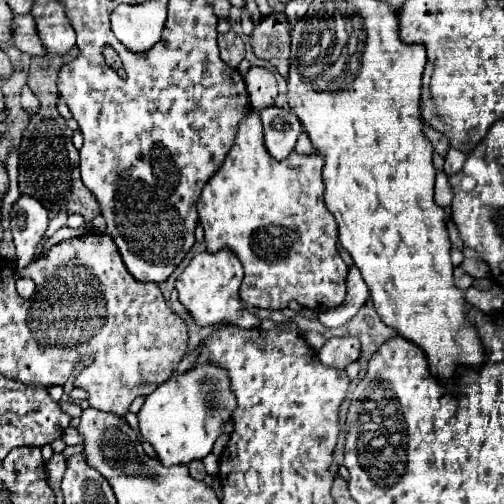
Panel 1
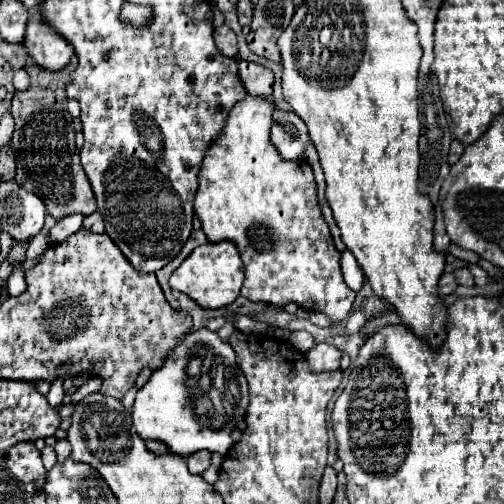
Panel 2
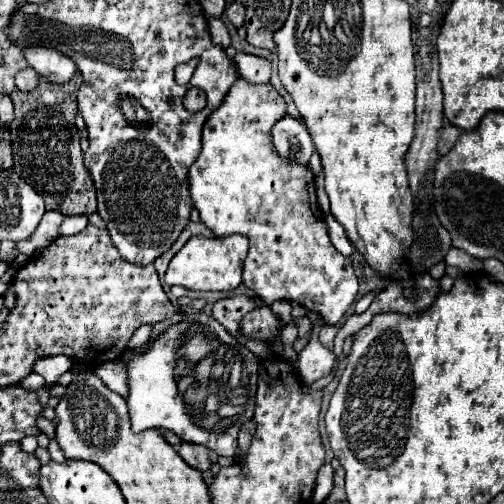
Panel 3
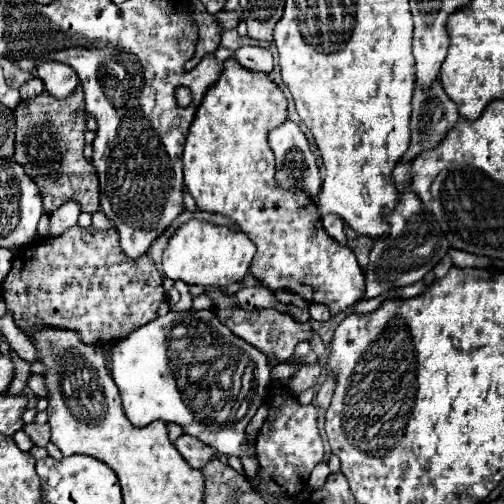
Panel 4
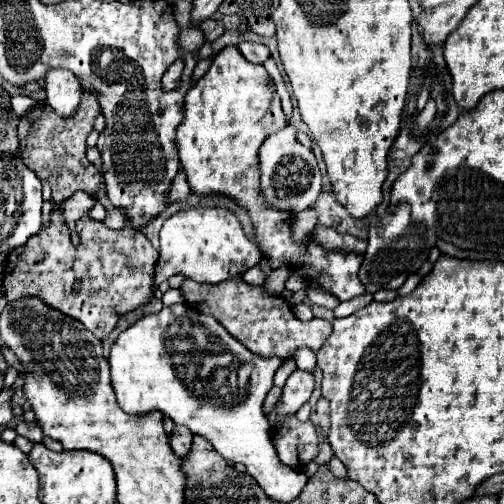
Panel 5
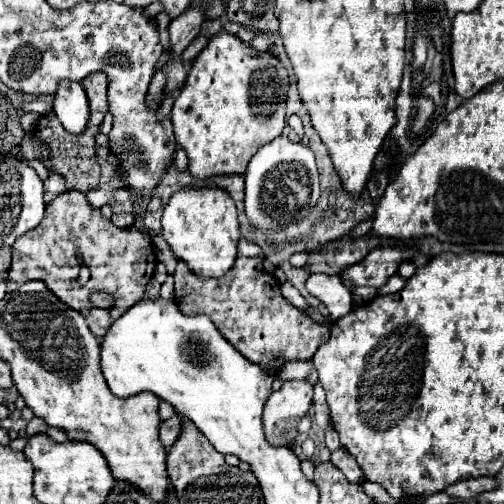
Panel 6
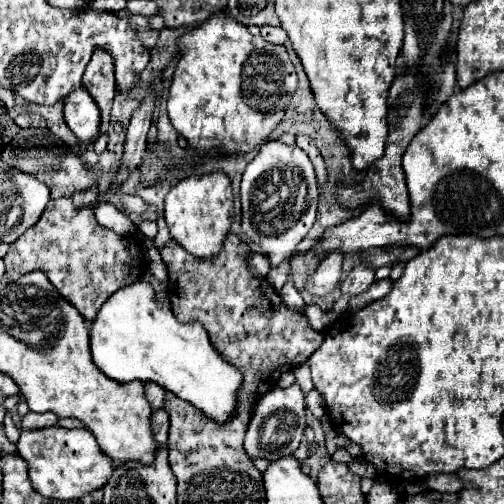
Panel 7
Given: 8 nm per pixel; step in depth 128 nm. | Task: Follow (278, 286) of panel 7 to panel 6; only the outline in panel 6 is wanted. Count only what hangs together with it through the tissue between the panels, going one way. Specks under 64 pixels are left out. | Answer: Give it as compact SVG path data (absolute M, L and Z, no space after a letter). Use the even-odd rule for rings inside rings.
M286 281L281 285L282 296L288 300L288 302L292 302L296 308L300 308L300 310L304 310L304 312L308 312L310 310L310 304L304 300L304 296L290 284L290 282Z

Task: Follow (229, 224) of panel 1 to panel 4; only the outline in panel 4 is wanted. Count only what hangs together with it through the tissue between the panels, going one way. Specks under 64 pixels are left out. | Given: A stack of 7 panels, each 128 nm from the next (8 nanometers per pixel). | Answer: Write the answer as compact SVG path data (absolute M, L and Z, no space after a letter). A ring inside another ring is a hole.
M228 58L218 82L206 90L194 122L190 124L182 154L184 184L200 210L230 216L256 244L256 260L252 260L250 272L264 286L270 290L292 290L304 300L326 304L332 314L338 314L364 298L364 272L354 252L326 234L314 200L308 200L304 192L280 192L280 188L276 188L274 154L266 136L272 128L286 122L286 108L288 102L282 90L268 78L268 74L244 70L236 58Z

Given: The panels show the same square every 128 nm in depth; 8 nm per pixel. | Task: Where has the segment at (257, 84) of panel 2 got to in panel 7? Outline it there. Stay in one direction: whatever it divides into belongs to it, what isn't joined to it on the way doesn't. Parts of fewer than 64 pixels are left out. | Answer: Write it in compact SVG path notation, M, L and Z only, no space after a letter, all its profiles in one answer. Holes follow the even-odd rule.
M262 26L260 36L268 42L276 42L276 44L284 44L288 40L288 32L282 26Z

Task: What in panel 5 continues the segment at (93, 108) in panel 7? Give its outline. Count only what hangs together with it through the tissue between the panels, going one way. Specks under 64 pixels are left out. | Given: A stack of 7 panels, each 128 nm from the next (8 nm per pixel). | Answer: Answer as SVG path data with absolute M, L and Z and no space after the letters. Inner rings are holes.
M60 68L56 72L48 72L48 78L44 80L44 90L48 104L62 118L70 118L78 112L82 86L80 82L76 82L76 76L72 72Z

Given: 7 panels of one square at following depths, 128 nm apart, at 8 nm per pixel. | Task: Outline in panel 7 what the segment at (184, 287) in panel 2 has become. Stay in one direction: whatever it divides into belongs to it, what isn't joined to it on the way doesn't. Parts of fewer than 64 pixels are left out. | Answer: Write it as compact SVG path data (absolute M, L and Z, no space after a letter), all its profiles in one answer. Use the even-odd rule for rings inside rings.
M224 172L200 174L196 178L186 176L170 188L164 202L164 216L172 238L176 238L176 242L190 254L198 258L214 256L216 252L220 252L220 244L224 242L224 236L228 234L234 218L230 178Z

